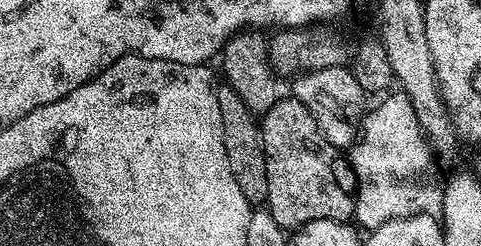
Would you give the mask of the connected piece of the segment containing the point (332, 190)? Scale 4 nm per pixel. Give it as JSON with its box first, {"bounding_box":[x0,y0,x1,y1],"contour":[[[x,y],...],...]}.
{"bounding_box":[259,97,357,229],"contour":[[[292,97],[284,99],[271,105],[269,112],[260,116],[259,122],[267,161],[267,210],[277,224],[286,229],[296,229],[320,219],[352,220],[357,209],[357,178],[353,167],[348,158],[337,159],[338,152],[321,132],[307,105]]]}

